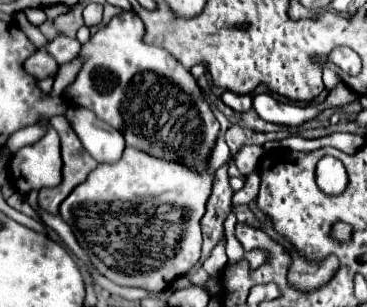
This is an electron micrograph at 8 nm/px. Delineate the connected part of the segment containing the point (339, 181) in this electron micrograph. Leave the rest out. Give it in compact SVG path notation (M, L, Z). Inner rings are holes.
M323 157L319 163L317 163L317 185L323 193L327 195L341 195L349 181L347 181L347 171L343 167L343 163L335 157Z

